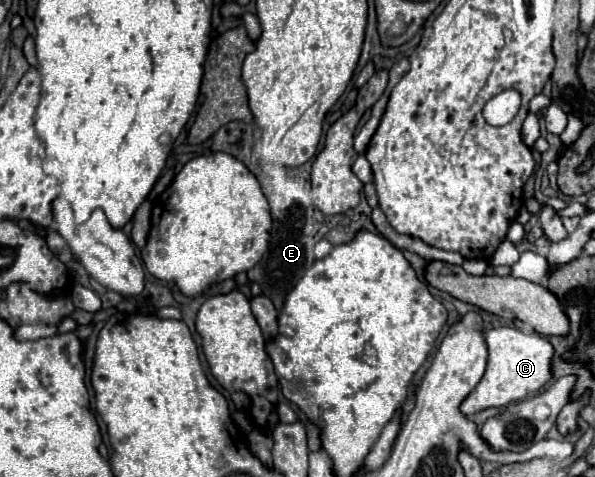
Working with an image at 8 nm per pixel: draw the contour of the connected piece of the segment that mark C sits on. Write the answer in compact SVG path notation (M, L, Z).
M496 327L486 333L486 347L488 347L488 367L482 381L476 389L462 401L460 411L470 417L488 407L504 407L514 401L526 399L528 395L538 393L544 383L550 379L550 355L552 345L538 337L522 333L516 327Z

